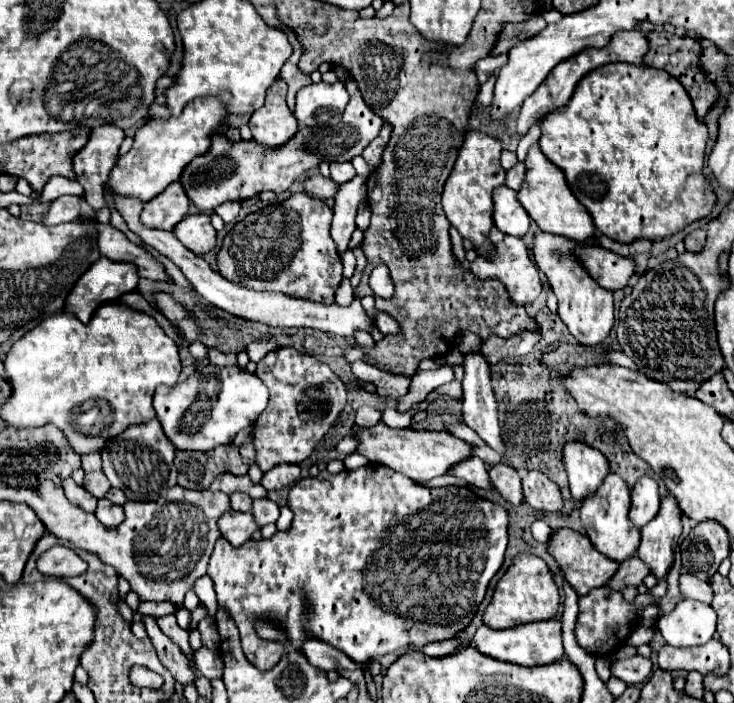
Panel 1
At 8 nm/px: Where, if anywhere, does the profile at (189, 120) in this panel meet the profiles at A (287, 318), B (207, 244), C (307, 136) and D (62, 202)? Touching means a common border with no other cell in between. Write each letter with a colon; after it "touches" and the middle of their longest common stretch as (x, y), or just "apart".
A: touches (127, 197)
B: apart
C: touches (200, 154)
D: apart

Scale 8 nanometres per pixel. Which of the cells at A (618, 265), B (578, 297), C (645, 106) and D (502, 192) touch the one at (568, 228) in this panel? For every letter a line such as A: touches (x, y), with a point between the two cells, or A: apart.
A: touches (586, 244)
B: touches (561, 235)
C: touches (569, 187)
D: touches (522, 206)

